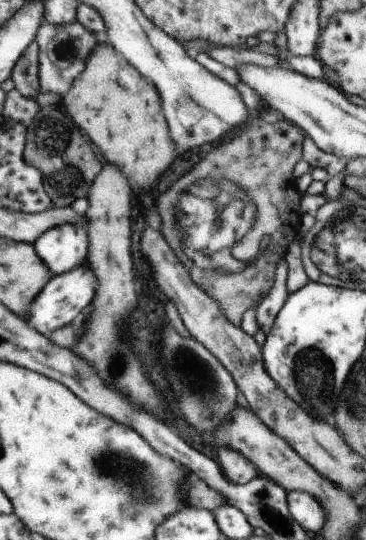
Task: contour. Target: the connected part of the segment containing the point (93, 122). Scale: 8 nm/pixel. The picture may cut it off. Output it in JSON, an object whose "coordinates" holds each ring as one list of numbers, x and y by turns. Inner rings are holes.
{"coordinates":[[102,38,92,49,84,71,62,95,62,100,66,114,88,133,88,139,96,147,100,147,102,159,120,167,138,189,152,189,156,179,174,161,174,143,168,137,168,127,160,113,160,101,154,87],[120,111,124,111,124,115]]}

